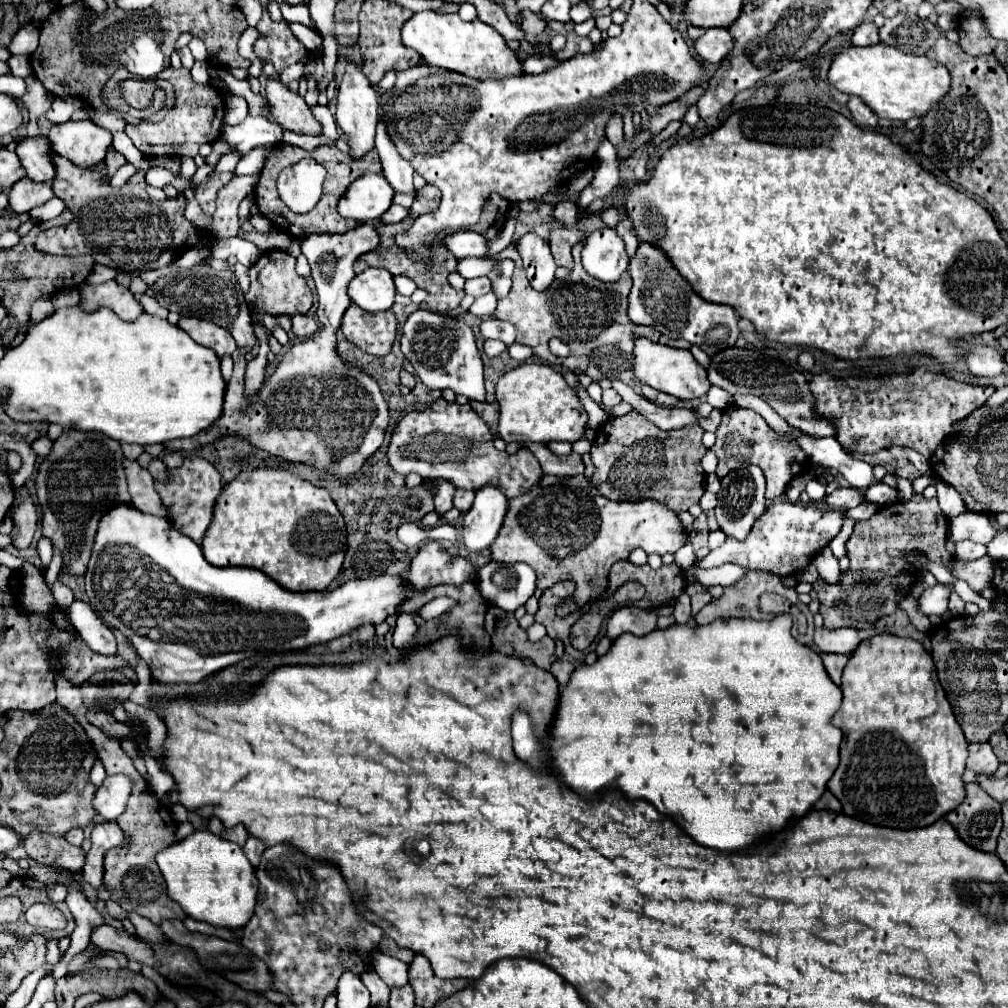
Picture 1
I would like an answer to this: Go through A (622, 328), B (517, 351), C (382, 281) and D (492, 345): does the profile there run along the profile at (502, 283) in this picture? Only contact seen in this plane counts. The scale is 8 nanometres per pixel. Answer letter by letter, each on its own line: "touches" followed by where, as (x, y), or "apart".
A: touches (511, 285)
B: apart
C: apart
D: apart

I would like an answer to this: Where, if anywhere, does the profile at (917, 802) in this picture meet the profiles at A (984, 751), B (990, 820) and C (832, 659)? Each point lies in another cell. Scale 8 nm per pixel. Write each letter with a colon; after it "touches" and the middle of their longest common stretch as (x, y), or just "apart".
A: touches (967, 756)
B: touches (959, 803)
C: touches (843, 670)

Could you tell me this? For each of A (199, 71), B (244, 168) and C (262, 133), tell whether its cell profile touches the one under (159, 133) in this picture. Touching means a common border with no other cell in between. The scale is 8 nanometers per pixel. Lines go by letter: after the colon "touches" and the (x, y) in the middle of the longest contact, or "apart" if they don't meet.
A: touches (195, 81)
B: apart
C: touches (221, 129)

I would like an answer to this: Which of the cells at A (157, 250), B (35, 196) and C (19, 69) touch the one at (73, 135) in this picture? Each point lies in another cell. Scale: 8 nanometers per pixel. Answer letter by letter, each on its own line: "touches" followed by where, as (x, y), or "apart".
A: touches (76, 164)
B: apart
C: apart

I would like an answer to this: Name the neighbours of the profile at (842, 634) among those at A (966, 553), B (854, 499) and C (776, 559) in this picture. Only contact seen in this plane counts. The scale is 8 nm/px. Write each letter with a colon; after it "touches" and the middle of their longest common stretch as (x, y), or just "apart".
A: apart
B: apart
C: apart

